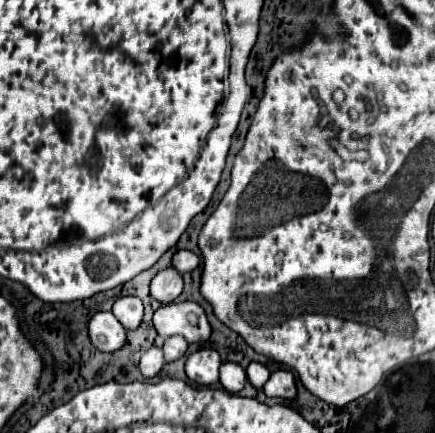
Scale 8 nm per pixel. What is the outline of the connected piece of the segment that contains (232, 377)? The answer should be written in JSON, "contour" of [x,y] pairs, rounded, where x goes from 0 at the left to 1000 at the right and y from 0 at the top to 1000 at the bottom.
{"contour":[[[510,838],[506,848],[506,885],[520,903],[547,908],[566,889],[566,861],[547,838]]]}

